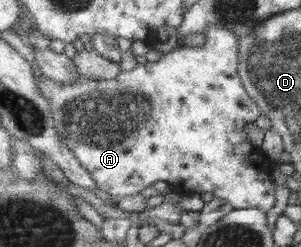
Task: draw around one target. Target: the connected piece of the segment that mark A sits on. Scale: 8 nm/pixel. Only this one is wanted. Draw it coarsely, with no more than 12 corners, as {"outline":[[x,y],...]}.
{"outline":[[240,38],[43,78],[98,188],[276,204]]}

